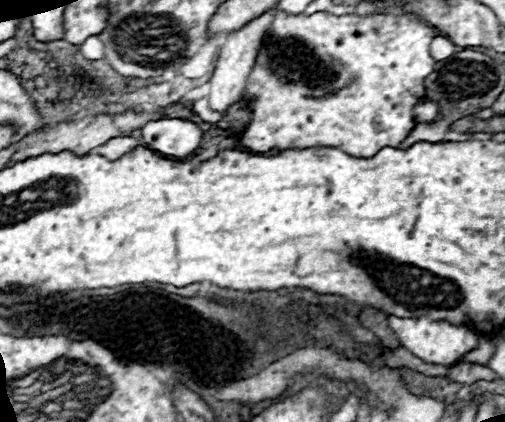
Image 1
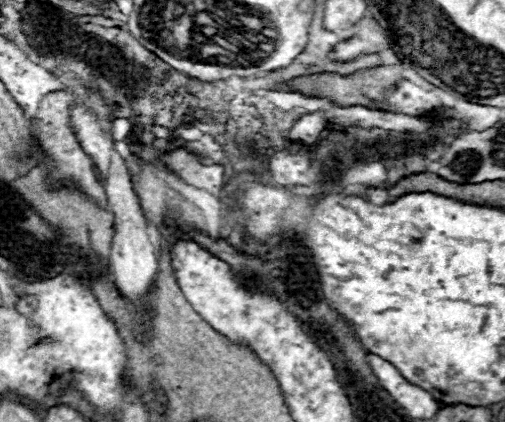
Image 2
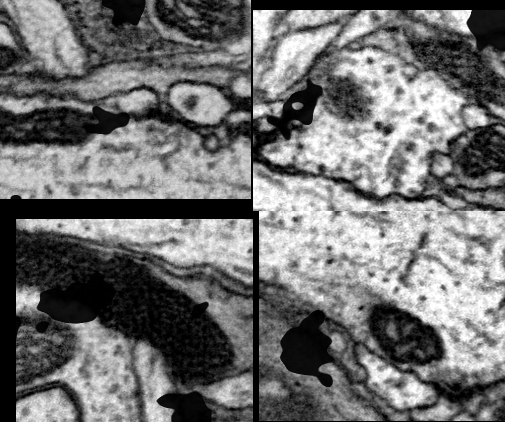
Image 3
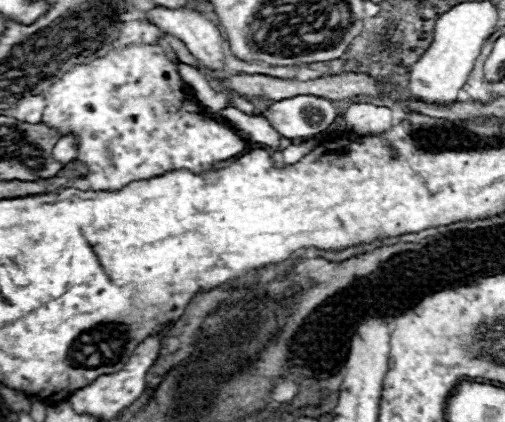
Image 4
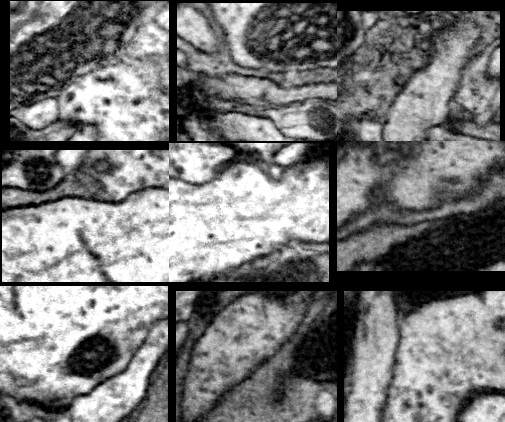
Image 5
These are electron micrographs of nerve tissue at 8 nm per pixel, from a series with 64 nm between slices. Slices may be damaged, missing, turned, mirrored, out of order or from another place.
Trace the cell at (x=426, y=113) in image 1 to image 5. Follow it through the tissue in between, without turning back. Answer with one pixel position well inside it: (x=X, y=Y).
(x=70, y=155)

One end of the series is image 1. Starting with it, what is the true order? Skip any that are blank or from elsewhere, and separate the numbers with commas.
1, 3, 4, 5, 2

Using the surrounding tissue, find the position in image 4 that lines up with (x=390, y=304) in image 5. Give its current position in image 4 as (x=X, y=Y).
(x=383, y=295)

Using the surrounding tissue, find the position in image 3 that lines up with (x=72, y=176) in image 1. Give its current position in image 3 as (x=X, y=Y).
(x=87, y=115)

